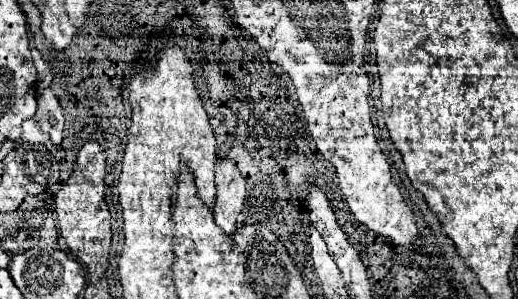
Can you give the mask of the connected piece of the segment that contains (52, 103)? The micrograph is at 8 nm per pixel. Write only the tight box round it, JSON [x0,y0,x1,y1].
[37,89,63,147]

